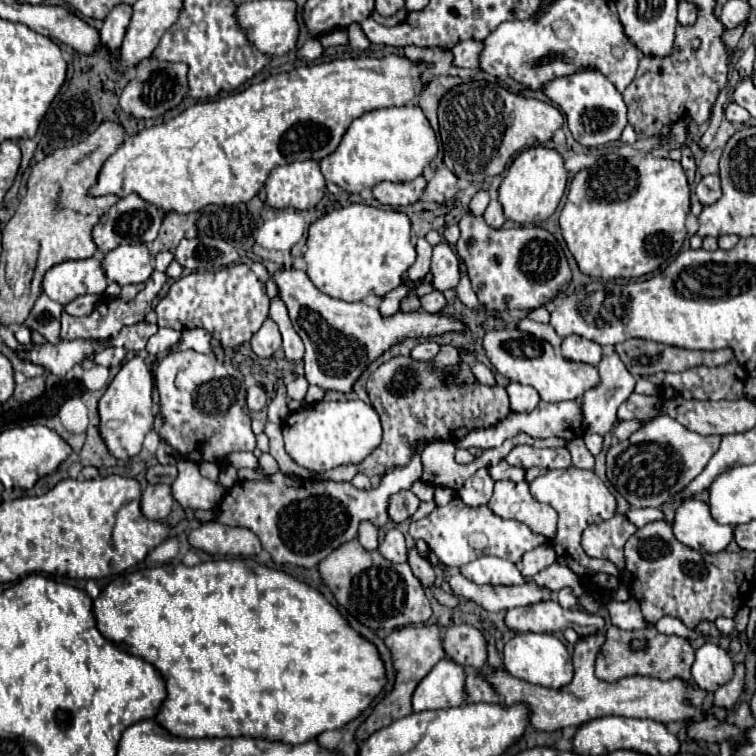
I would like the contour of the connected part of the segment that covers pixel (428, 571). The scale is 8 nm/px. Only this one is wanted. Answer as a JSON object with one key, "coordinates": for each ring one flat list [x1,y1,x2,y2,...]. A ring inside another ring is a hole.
{"coordinates":[[415,546,409,550,407,556,409,556,409,566,411,566,413,574,419,578,419,582,423,584,423,588,431,588,433,582,435,582,435,570,433,570,433,566,423,556,419,556,419,552,417,552]]}

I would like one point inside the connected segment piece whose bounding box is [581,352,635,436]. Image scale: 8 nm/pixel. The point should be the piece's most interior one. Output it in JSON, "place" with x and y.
{"place":[599,404]}

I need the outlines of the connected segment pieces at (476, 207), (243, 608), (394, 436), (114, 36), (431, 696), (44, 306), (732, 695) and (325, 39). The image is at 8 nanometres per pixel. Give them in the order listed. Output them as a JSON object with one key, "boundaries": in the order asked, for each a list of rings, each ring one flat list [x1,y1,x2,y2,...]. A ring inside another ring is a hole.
{"boundaries":[[[477,192,475,196,473,196,473,200,469,202,469,212,473,214,473,216,481,216,483,212,485,212,485,208,487,208,487,204,489,204,489,192]],[[251,558,209,560,209,562,201,562,193,568,185,566,183,562,179,562,179,564,167,562,167,564,153,566,153,568,141,568,131,574,121,574,121,576,113,578,101,590,101,594,93,600,93,612,97,618,97,628,99,628,99,632,103,632,103,636,107,636,107,640,111,640,117,648,125,650,127,654,139,656,157,668,157,672,161,674,161,678,165,682,167,698,163,700,155,720,159,720,159,724,163,724,163,728,167,728,167,732,171,732,173,736,179,736,179,738,251,736,251,738,263,738,263,740,281,740,285,744,303,744,303,742,309,742,311,738,317,738,325,730,343,728,347,722,357,718,359,712,363,712,371,704,371,700,381,694,381,690,385,686,385,670,383,670,383,662,381,662,375,646,369,640,361,638,343,620,343,616,337,612,337,608,333,608,325,600,325,596,321,592,317,592,315,588,299,582,297,578,293,578,281,570,261,566]],[[449,346,449,350,441,350,437,358,427,362,415,362,409,356,401,356,397,362,383,362,367,380,371,406,383,424,383,442,361,464,339,466,317,476,335,482,351,482,359,472,369,478,383,476,387,468,407,464,407,460,411,460,411,452,415,452,419,444,435,440,459,442,467,432,495,426,503,420,503,416,509,416,511,408,503,386,483,386,479,382,453,386,445,384,445,366,453,366,455,376,459,372,459,362,459,352,453,346]],[[119,4,115,6,109,16,105,18,103,22,103,28,101,28,101,42,105,48,119,48,123,38,125,38,125,32,129,28,129,22,131,22,131,6,129,4]],[[449,658,439,660,435,668,419,682,413,692,413,712,441,710,465,702,465,670]],[[41,294,35,302,35,306,31,308,27,320,23,322,23,326,27,326,29,330,37,330,39,334,43,334,43,338,49,344,59,344,59,330,61,330,61,312,63,306,59,302,53,302,49,296]],[[737,664,735,666,735,676,731,682,727,682,725,686,721,686,715,694,713,694,713,706,717,708,725,708,725,710,733,710,737,704,737,698,743,692,743,682,745,682,745,666]],[[338,28,319,36,318,40,324,49,327,49,331,46,346,45,348,43,348,36,345,29]]]}

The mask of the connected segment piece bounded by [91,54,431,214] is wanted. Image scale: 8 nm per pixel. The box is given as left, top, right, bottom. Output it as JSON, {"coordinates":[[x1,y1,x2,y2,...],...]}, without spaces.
{"coordinates":[[387,54,383,58,337,58,331,62,302,64,299,68,269,76,267,80,251,84,245,90,229,94,221,100,193,104,177,118,129,136,103,164,91,194,127,196,137,192,143,200,155,204,157,208,179,214,197,212,207,204,221,206,249,202,255,194,259,194,275,166,295,160,323,160,335,152,349,124,361,114,387,106,405,106,411,102,425,90,423,72,427,68,431,68,431,64,413,62,397,54]]}

